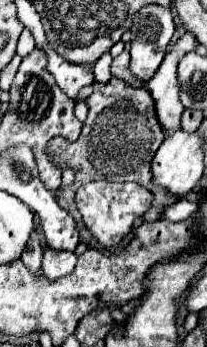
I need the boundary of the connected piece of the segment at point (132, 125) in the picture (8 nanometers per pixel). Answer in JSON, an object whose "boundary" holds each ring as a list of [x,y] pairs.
{"boundary":[[[111,77],[109,83],[93,83],[93,95],[87,99],[89,115],[83,125],[81,137],[75,143],[69,143],[65,139],[51,139],[47,145],[47,155],[55,161],[59,169],[65,165],[71,165],[75,169],[75,181],[69,185],[69,193],[55,193],[57,203],[67,209],[77,223],[81,223],[81,215],[77,213],[75,205],[75,193],[81,185],[89,181],[133,181],[141,187],[149,189],[154,199],[151,207],[144,214],[144,221],[156,221],[160,219],[165,207],[177,202],[179,198],[171,195],[165,188],[157,188],[151,181],[151,157],[157,153],[159,145],[167,137],[163,133],[157,117],[153,99],[147,93],[147,89],[135,89],[127,83],[123,83],[117,77]]]}

